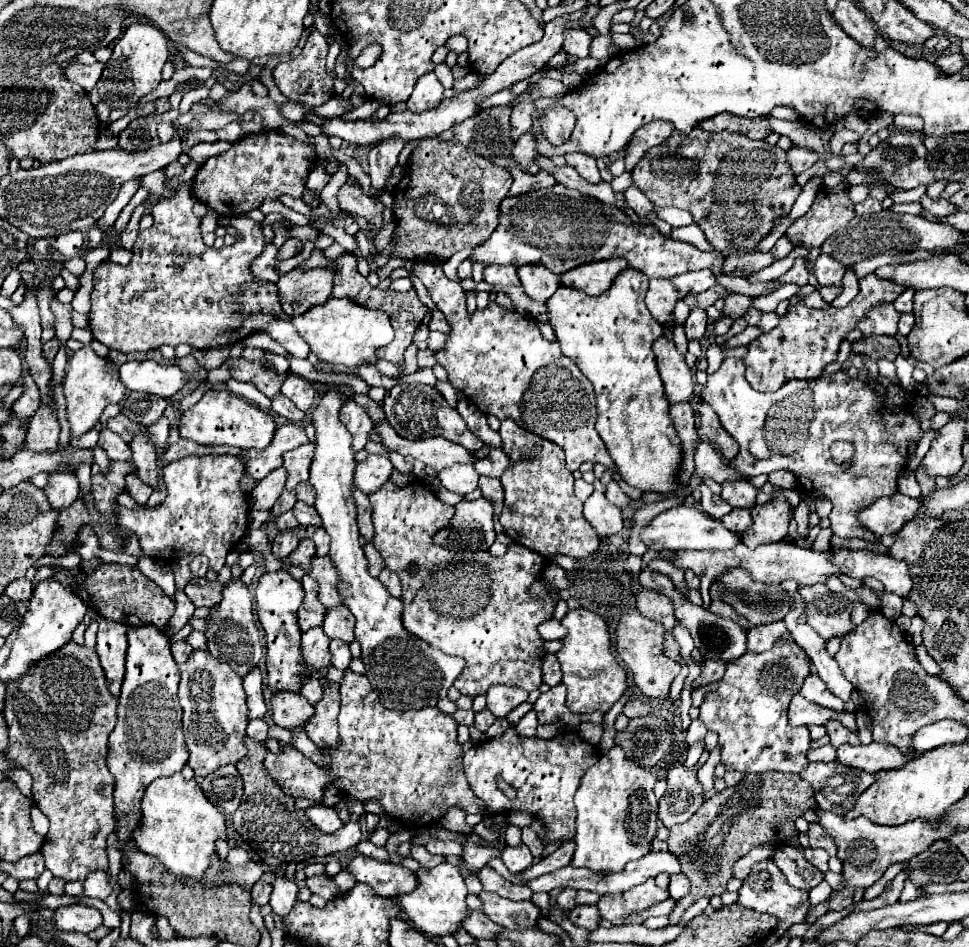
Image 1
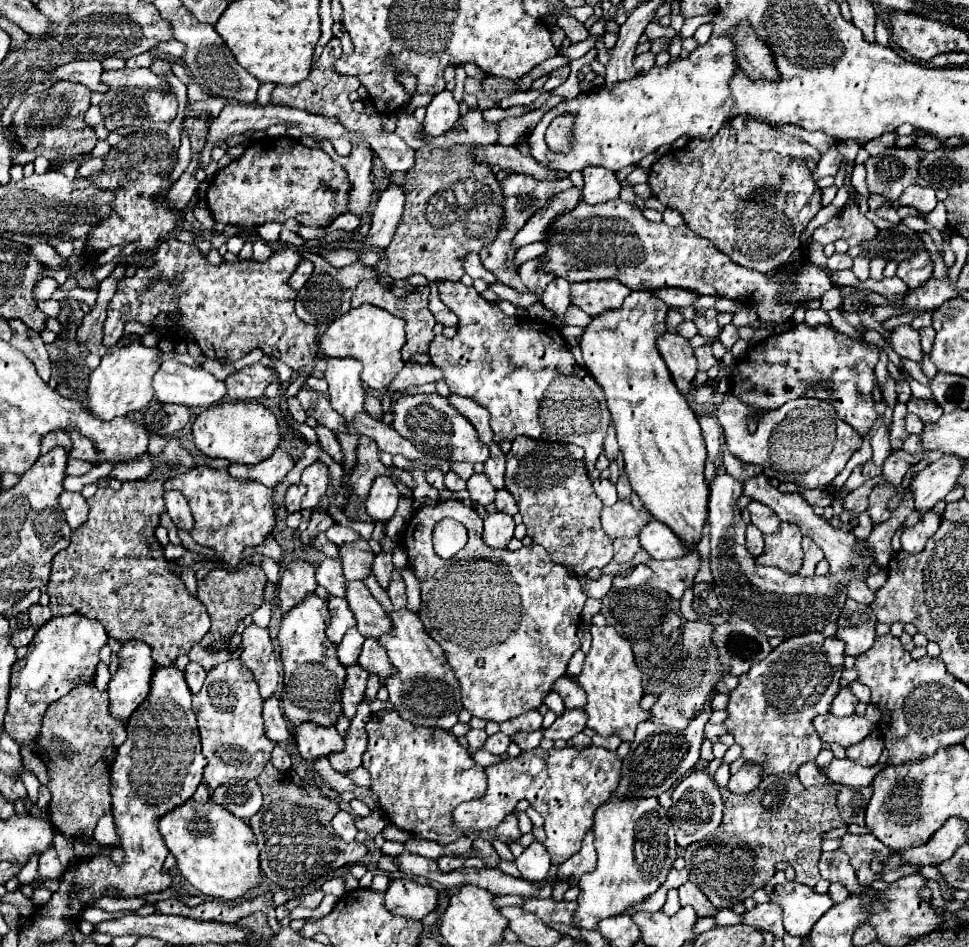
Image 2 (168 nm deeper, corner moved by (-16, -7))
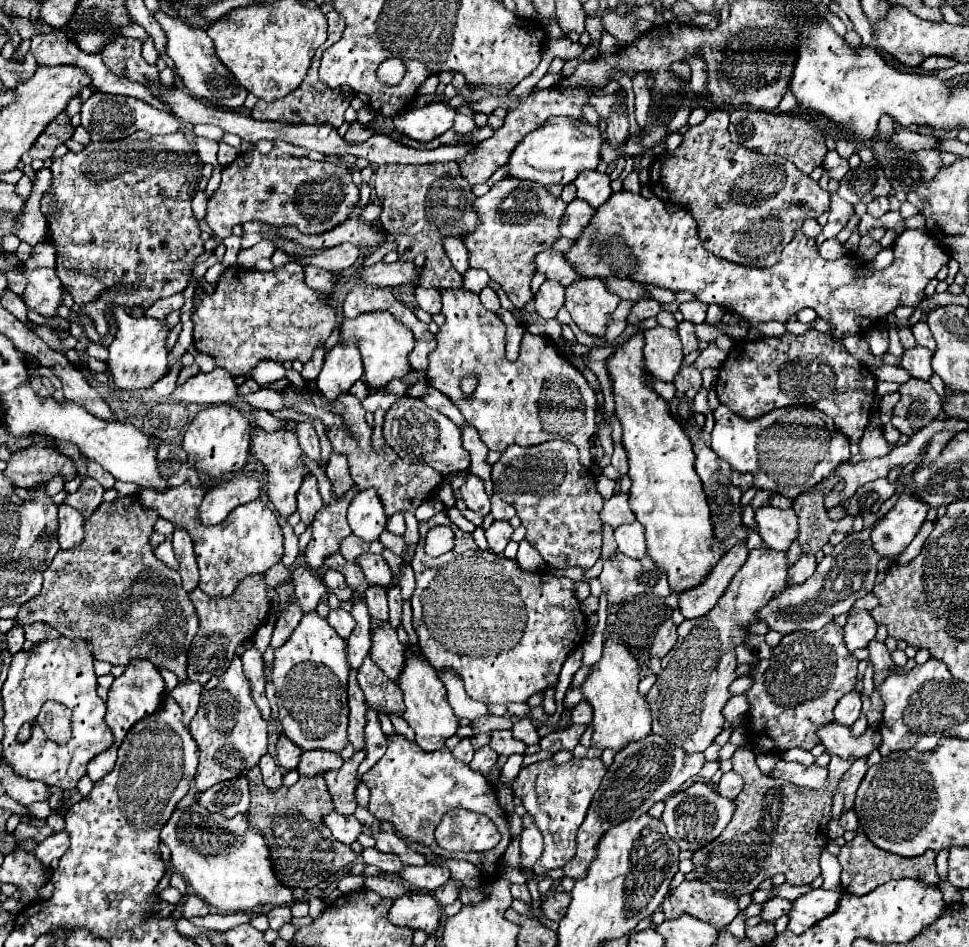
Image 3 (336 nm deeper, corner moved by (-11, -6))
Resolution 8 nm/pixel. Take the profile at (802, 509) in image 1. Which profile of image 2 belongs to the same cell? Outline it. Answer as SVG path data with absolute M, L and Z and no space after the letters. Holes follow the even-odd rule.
M808 537L802 539L802 549L804 549L804 563L802 563L802 569L798 571L802 577L812 577L814 575L814 569L816 569L816 563L820 559L824 559L824 553L820 551L820 547L816 547L816 543Z

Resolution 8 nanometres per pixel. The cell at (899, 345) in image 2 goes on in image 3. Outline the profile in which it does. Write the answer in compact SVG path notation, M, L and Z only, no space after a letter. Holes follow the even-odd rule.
M915 346L903 352L901 356L901 366L913 376L913 378L921 378L921 380L929 380L929 376L933 374L931 370L931 350L923 348L923 346Z

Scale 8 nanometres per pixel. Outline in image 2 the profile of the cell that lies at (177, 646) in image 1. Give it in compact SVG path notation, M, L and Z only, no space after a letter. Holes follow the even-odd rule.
M188 663L186 671L184 671L184 679L188 683L188 689L196 695L196 691L202 689L202 683L206 679L206 673L202 671L202 667L198 667L196 663Z

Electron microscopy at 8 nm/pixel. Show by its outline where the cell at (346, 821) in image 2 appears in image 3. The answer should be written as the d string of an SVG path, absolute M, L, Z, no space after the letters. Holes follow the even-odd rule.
M331 812L325 816L325 824L329 826L333 838L343 844L353 844L361 834L361 822L355 816L341 816L339 812Z

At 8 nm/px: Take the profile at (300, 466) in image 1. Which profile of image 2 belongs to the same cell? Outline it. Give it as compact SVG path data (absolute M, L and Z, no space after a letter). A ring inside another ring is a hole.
M312 463L302 473L302 483L308 487L308 493L302 499L302 509L312 509L318 505L320 497L328 487L328 467L324 463Z

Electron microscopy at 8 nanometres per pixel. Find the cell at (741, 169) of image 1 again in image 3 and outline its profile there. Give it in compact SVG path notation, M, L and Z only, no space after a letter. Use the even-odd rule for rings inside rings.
M711 110L701 124L691 126L683 134L683 142L675 152L663 152L655 156L649 168L647 184L657 198L675 208L685 208L695 218L699 238L703 242L709 240L709 246L705 246L709 252L741 266L771 268L775 262L779 262L781 250L787 246L787 242L791 242L803 222L829 210L829 194L789 160L779 156L761 156L753 150L733 144L727 128L729 112Z

